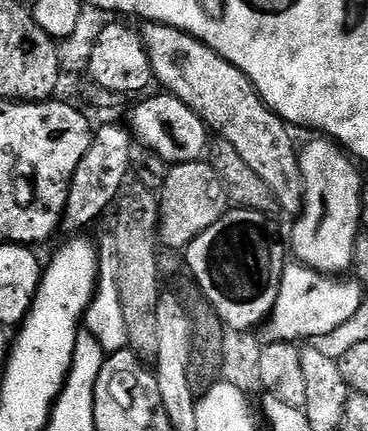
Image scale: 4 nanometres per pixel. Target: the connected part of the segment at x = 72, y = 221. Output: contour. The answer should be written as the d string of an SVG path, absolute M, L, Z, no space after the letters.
M124 124L121 125L105 125L94 132L91 147L87 147L87 155L83 155L69 188L64 228L87 228L92 221L110 212L111 206L126 188L125 176L130 176L135 160L135 138Z

